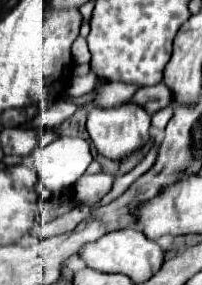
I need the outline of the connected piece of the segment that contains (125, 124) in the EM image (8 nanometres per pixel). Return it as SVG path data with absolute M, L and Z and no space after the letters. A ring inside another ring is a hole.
M122 104L122 106L114 106L108 110L100 110L94 108L88 112L88 122L86 122L88 134L94 142L94 146L98 148L98 152L110 160L124 160L126 156L138 152L140 148L144 148L150 142L150 116L146 114L144 108L136 106L136 104Z

